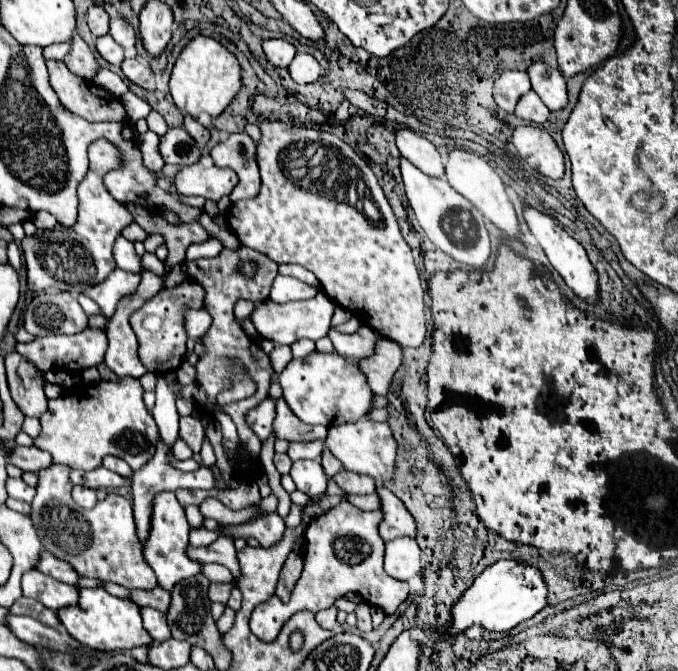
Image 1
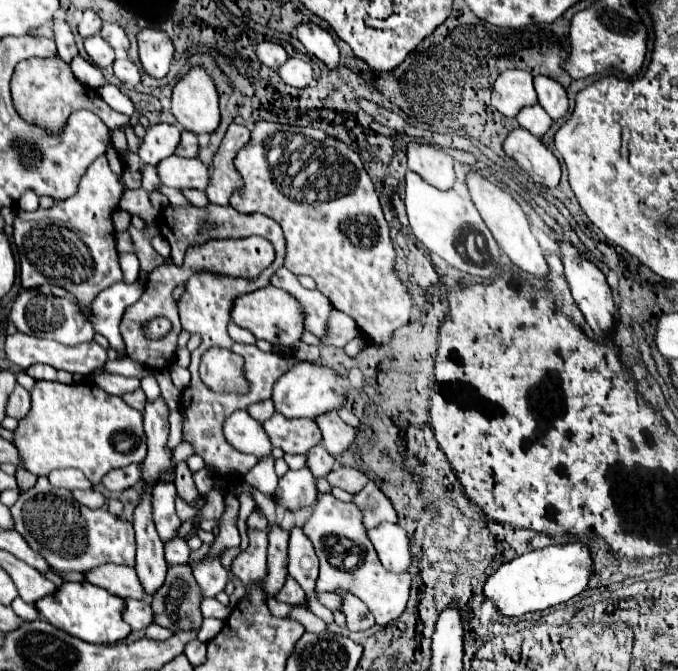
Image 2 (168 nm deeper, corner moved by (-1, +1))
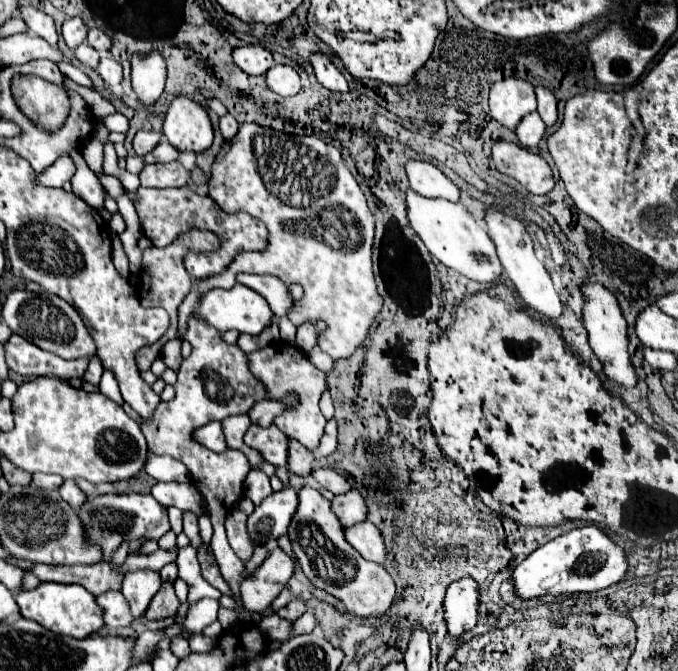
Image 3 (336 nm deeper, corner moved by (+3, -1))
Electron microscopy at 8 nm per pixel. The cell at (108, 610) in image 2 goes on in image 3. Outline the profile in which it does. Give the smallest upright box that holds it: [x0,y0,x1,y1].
[16,582,102,638]

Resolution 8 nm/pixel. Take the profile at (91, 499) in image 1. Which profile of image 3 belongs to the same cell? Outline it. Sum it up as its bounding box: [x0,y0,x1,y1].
[60,480,86,508]

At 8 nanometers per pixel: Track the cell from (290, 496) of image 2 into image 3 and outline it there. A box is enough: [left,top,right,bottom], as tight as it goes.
[248,488,298,544]

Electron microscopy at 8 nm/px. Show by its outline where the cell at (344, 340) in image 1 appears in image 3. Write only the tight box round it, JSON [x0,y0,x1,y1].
[236,274,294,318]

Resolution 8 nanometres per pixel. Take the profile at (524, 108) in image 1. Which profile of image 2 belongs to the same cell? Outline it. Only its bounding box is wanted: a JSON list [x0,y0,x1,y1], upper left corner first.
[516,104,552,136]

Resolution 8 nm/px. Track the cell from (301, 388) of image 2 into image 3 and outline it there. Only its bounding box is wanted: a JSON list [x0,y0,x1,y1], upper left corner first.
[248,396,296,428]

